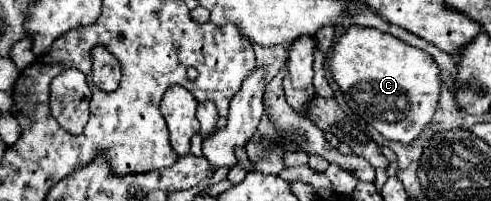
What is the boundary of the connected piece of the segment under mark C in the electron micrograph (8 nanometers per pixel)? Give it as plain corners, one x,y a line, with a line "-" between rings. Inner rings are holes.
349,26
333,44
331,48
331,62
329,70
333,74
333,80
341,88
345,102
349,108
365,118
373,128
377,128
387,140
397,140
397,142
413,142
419,132
431,122
435,114
435,104
441,94
439,86
439,66
435,60
425,54
419,48
407,46
403,40
381,32
377,28
365,28
365,26

